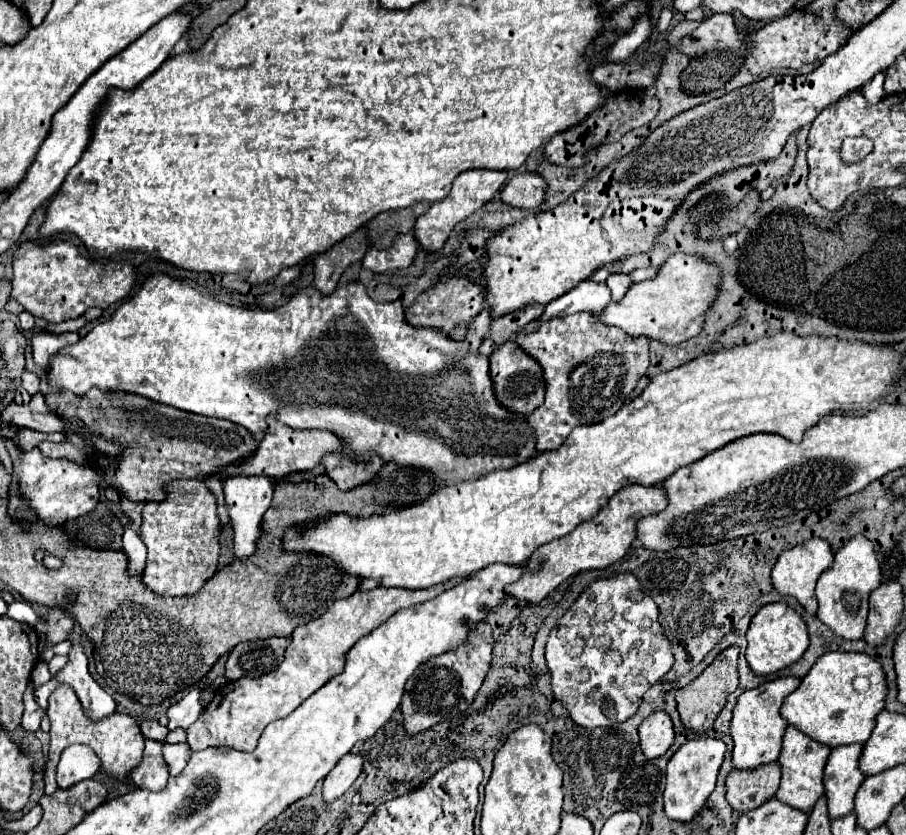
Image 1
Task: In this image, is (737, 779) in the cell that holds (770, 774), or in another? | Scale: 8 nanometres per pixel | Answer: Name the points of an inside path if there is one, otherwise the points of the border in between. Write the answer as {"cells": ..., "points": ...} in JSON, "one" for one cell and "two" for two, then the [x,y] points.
{"cells":"one","points":[[754,778]]}

